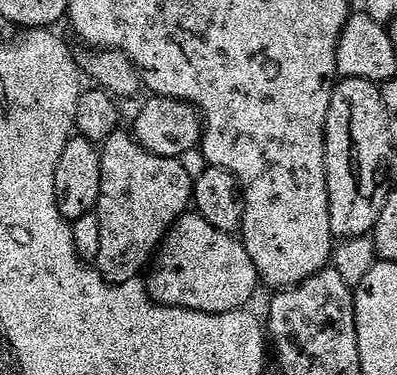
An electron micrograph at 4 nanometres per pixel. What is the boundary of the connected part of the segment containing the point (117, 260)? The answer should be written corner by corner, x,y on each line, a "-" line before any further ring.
118,128
106,142
100,143
99,149
101,183
95,213
99,220
102,243
95,269
109,285
122,286
128,282
138,281
146,273
161,243
175,223
190,209
195,179
187,176
187,168
183,168
180,158
155,156
155,152
147,152
147,148
143,148
143,144
139,144
132,133
125,131
124,134
124,129
121,128

